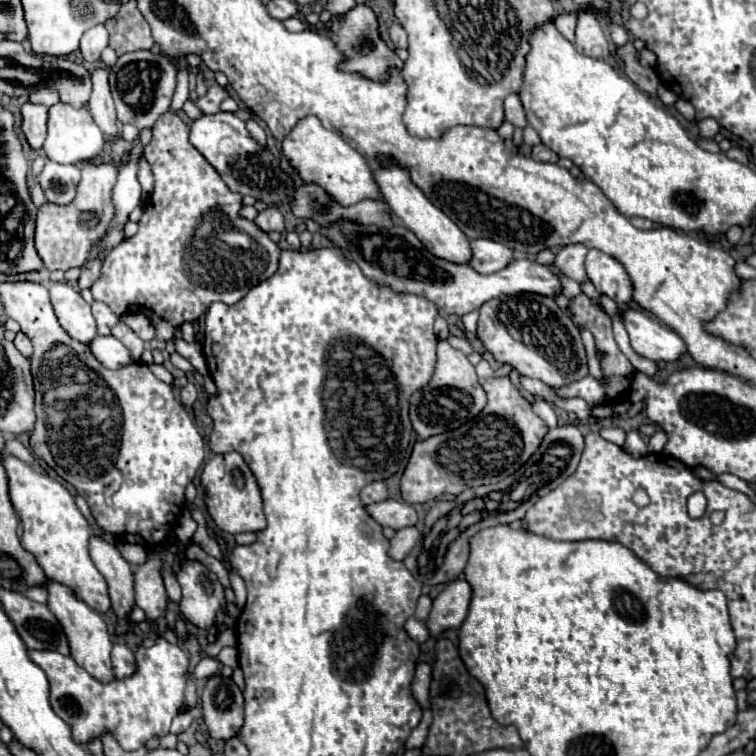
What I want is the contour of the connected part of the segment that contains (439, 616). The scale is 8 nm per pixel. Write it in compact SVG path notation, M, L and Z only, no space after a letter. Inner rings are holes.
M454 579L446 589L434 599L432 613L428 619L428 629L432 635L438 635L446 629L460 627L468 615L468 605L472 599L472 587L466 579Z

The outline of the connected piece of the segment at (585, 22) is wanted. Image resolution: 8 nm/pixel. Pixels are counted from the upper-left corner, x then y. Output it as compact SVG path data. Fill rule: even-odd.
M580 13L576 25L576 41L578 53L588 55L592 59L608 59L610 57L610 43L592 13Z

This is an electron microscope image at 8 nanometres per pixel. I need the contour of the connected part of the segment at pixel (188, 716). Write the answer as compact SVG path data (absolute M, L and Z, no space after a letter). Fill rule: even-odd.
M188 709L188 711L178 713L178 715L173 719L170 732L178 735L182 733L182 731L186 731L186 729L190 727L192 719L196 719L196 717L198 717L198 711L196 711L196 709Z

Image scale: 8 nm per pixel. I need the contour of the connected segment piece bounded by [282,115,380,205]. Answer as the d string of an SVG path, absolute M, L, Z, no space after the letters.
M302 117L282 141L282 153L304 181L322 185L340 205L354 205L362 199L380 199L368 161L352 149L338 133L326 129L316 117Z

